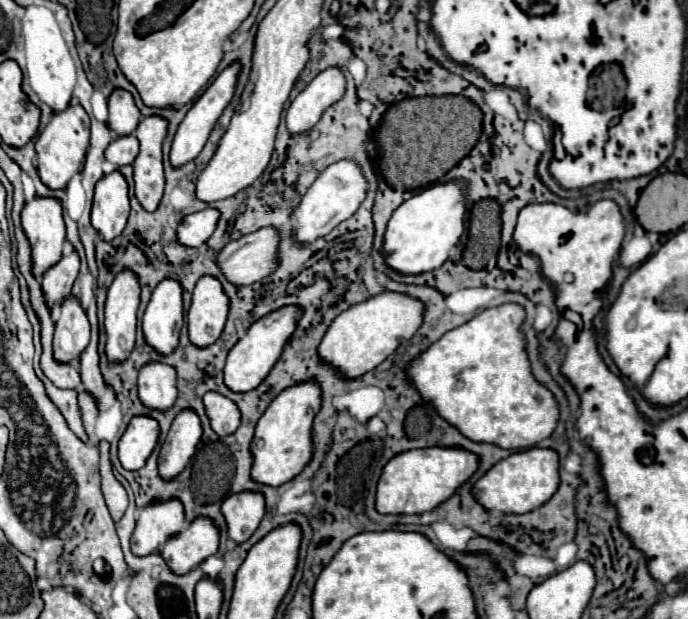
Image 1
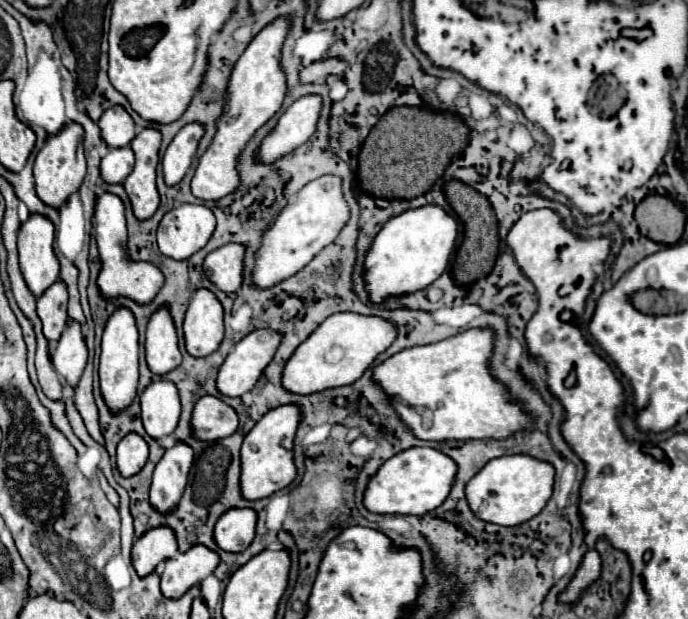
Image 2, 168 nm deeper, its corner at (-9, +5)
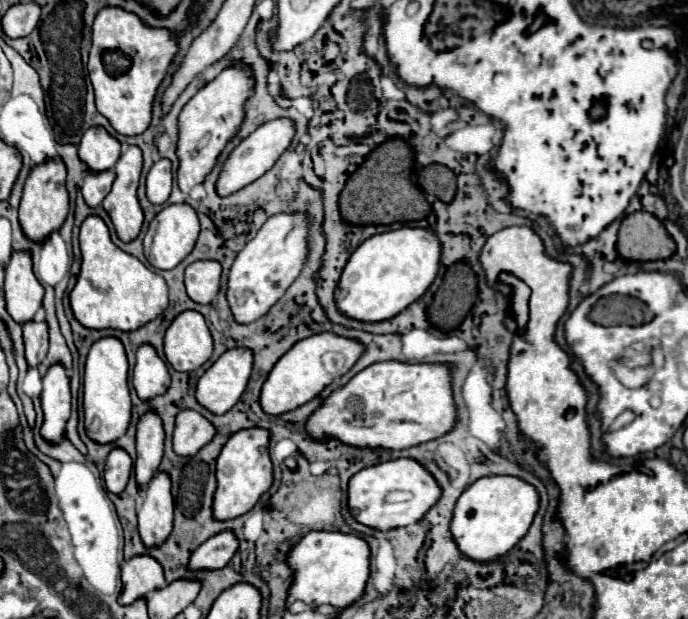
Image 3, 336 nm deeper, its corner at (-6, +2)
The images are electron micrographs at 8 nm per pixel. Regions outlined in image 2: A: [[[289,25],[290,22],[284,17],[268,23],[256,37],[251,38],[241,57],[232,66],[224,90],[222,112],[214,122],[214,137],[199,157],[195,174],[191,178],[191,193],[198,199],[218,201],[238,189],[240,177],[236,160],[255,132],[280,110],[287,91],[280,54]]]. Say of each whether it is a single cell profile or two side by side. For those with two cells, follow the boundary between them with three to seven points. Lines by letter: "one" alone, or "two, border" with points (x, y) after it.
A: one

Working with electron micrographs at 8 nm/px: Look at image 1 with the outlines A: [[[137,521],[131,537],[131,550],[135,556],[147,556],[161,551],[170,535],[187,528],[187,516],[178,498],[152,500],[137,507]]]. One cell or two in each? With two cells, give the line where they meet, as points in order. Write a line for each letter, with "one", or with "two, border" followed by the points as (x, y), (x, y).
A: one

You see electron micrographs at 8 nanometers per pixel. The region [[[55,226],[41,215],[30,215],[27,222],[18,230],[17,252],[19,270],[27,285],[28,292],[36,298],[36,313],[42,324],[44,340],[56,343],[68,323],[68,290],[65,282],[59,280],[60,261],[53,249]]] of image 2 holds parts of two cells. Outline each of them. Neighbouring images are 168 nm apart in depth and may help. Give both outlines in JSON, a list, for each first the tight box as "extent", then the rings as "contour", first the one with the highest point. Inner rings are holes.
[{"extent":[17,215,60,298],"contour":[[[30,215],[27,222],[20,225],[18,230],[17,252],[19,270],[27,285],[28,292],[32,296],[39,298],[46,293],[46,289],[59,280],[60,261],[53,249],[55,226],[53,223],[41,215]]]},{"extent":[36,280,68,343],"contour":[[[57,280],[46,289],[42,297],[36,298],[36,313],[42,324],[44,340],[56,343],[68,323],[66,284]]]}]

